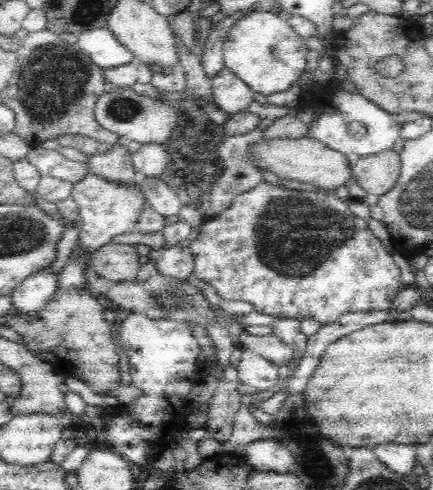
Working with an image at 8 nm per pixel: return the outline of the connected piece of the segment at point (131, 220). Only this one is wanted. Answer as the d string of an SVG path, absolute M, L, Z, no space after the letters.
M90 169L85 170L85 175L71 186L71 199L79 208L78 241L89 250L96 252L105 246L115 236L136 231L139 218L146 210L147 200L142 192L141 182L146 176L138 176L131 183L111 181L104 179Z

